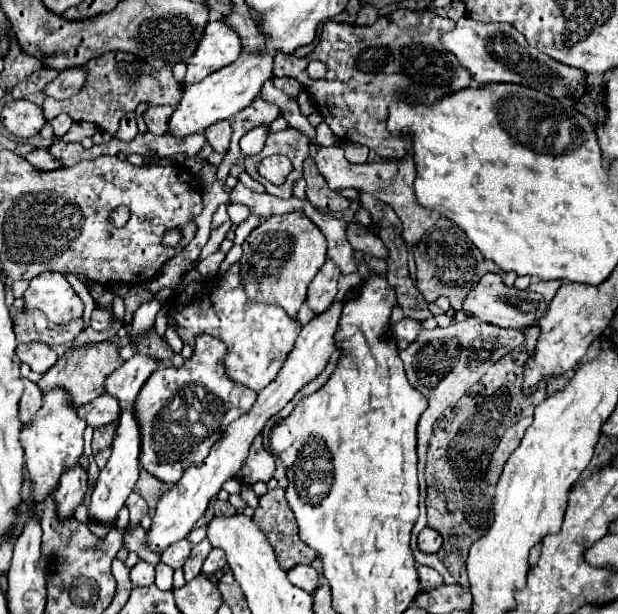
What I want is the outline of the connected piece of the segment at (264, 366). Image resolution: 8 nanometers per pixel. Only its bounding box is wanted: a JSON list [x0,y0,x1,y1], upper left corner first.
[168,262,302,392]

